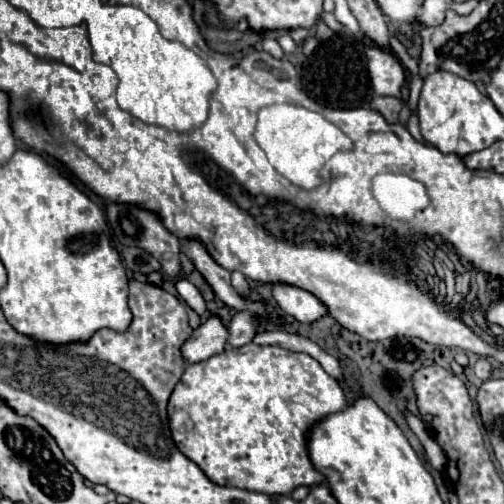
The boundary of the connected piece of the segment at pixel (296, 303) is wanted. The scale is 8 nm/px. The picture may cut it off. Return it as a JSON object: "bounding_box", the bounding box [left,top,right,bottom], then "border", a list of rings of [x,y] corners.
{"bounding_box":[273,284,327,324],"border":[[[273,284],[273,298],[277,300],[279,308],[293,316],[297,322],[311,324],[327,314],[327,308],[311,292],[291,284]]]}

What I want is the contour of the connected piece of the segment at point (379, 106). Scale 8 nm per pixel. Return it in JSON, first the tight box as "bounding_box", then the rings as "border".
{"bounding_box":[371,96,401,124],"border":[[[375,96],[371,102],[371,108],[381,112],[381,116],[385,116],[385,120],[389,120],[389,124],[395,124],[399,120],[399,110],[401,110],[401,102],[397,98],[391,96]]]}

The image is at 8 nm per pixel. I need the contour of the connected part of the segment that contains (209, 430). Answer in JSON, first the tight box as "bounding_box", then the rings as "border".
{"bounding_box":[169,342,347,494],"border":[[[249,342],[241,348],[227,348],[209,360],[187,364],[181,382],[169,398],[169,428],[177,448],[215,484],[263,494],[291,494],[297,486],[325,482],[325,476],[317,472],[309,460],[305,436],[315,422],[345,406],[347,400],[337,380],[309,354]]]}

